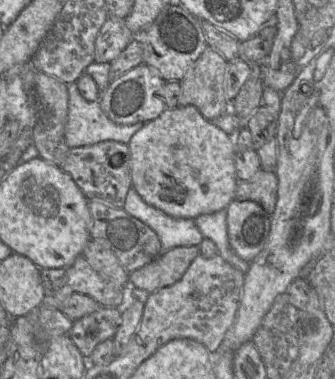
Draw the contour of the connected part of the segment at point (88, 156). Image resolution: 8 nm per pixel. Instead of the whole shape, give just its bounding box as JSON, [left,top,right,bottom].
[61,140,132,208]

